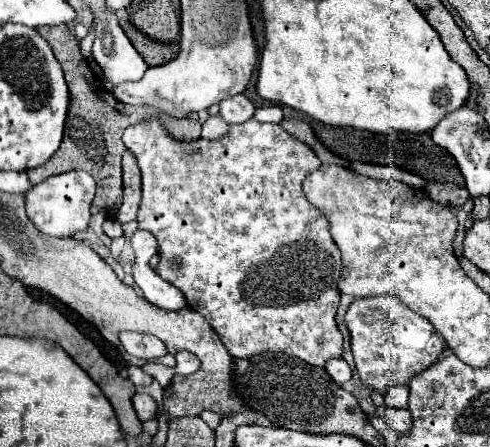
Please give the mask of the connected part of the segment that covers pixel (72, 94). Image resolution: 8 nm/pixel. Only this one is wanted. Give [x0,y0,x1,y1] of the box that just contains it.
[27,24,201,218]

